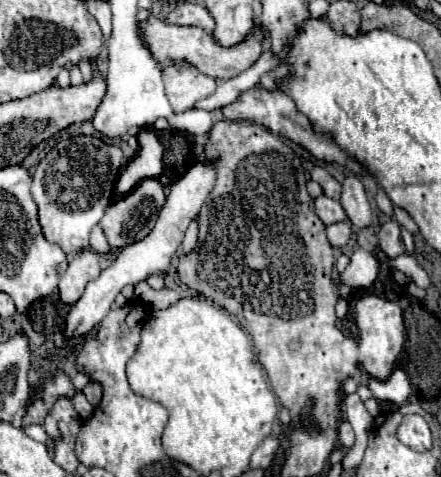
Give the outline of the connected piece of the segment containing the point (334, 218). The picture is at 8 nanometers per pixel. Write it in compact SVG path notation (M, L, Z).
M321 194L321 196L315 198L315 214L323 220L325 226L347 220L347 214L345 214L345 210L341 208L341 204L339 204L337 200L325 196L325 194Z

